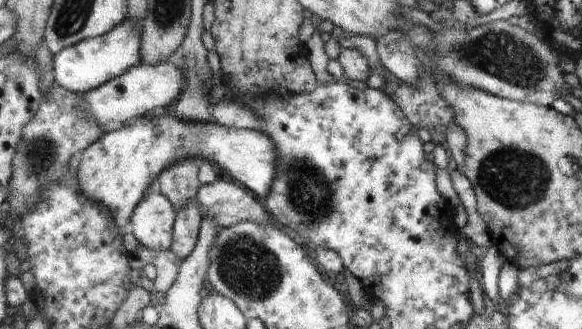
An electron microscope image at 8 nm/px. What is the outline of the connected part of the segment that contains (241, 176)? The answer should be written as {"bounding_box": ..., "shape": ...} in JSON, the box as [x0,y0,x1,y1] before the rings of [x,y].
{"bounding_box":[76,109,276,235],"shape":[[[169,109],[131,120],[113,133],[103,133],[100,140],[86,148],[81,157],[76,173],[80,190],[112,211],[122,235],[132,233],[131,218],[136,206],[149,187],[158,181],[159,175],[176,162],[202,158],[202,163],[215,163],[227,171],[231,179],[239,181],[251,193],[262,198],[271,191],[276,173],[276,147],[261,131],[228,128],[215,121],[182,120]]]}

